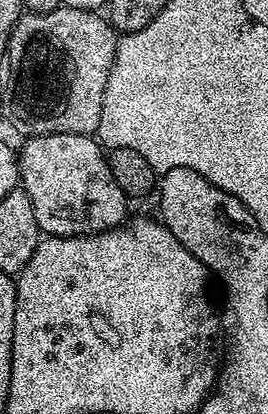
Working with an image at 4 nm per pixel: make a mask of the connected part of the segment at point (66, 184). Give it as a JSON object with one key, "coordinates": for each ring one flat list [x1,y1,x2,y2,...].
{"coordinates":[[46,134,36,138,28,137,24,142,27,143,23,147,20,145,17,150,19,156,19,180,21,189,27,193,29,200,33,200,33,216,37,216,37,224,44,235,52,238,72,238,78,234,99,234,103,230,112,230,114,226,121,226,128,221,128,195,124,194,121,188,117,188,117,180,113,180,113,172,109,172,109,164,107,163,107,154,104,147,94,137,86,134]]}

